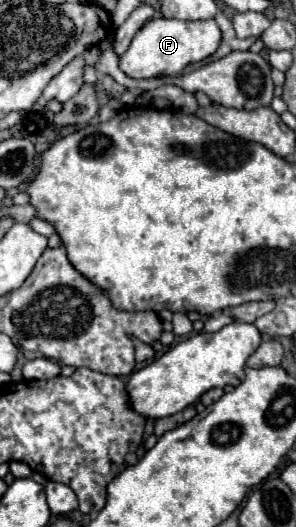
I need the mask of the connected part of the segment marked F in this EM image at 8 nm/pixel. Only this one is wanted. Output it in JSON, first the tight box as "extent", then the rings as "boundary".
{"extent":[120,18,222,80],"boundary":[[[154,18],[144,24],[124,56],[120,56],[120,70],[136,80],[160,78],[160,76],[176,76],[188,64],[206,60],[212,56],[222,40],[222,32],[216,20],[198,20],[198,22],[184,22],[184,20],[168,20],[168,18]]]}

